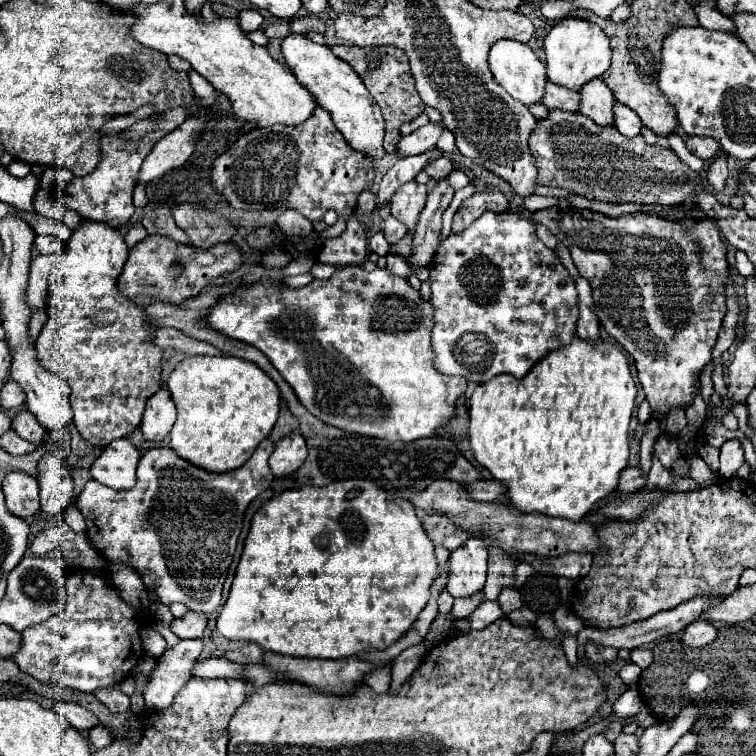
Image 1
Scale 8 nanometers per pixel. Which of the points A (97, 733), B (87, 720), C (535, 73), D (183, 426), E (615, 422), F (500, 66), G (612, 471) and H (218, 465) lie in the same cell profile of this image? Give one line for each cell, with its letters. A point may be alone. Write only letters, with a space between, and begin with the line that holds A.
A
B
C F
D H
E G

